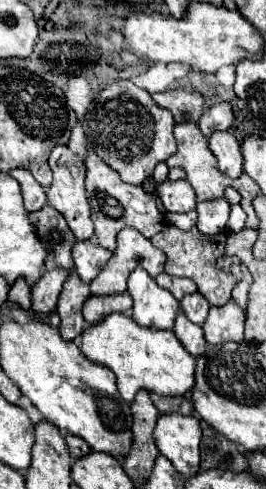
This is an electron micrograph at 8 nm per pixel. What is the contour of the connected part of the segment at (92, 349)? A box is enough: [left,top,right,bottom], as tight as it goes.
[80,313,196,403]

